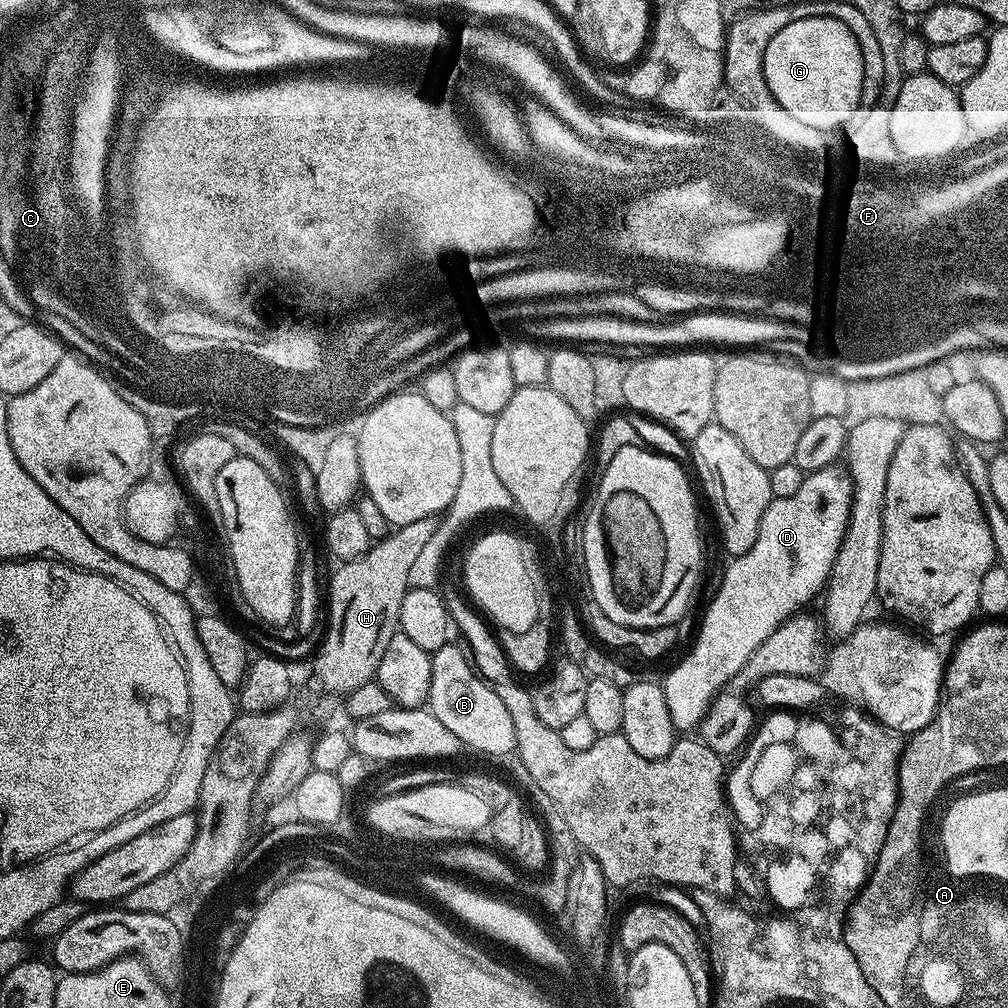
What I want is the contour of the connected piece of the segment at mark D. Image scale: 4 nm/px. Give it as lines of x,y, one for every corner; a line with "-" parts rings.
831,466
809,472
804,477
801,488
790,494
790,498
775,498
762,514
762,522
758,526
758,538
754,538
754,546
746,550
744,556
737,556
732,565
724,572
720,580
720,589
716,597
708,604
704,612
704,621
700,624
700,633
692,644
692,649
685,654
662,680
666,698
666,707
670,712
670,722
675,731
688,734
699,729
700,723
708,714
708,707
720,695
724,684
735,681
742,666
786,622
801,611
812,599
825,591
828,575
832,572
834,558
838,558
838,550
842,546
842,538
848,529
848,519
852,509
852,478
843,467

